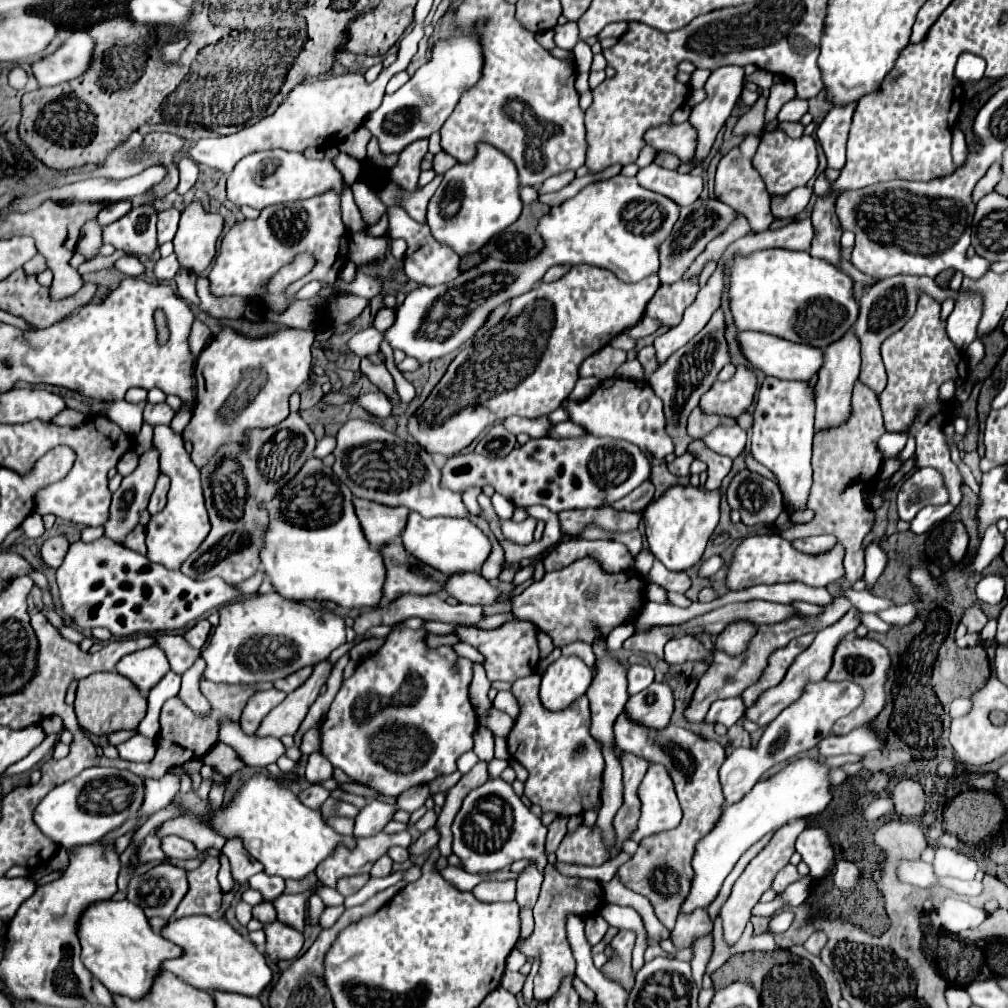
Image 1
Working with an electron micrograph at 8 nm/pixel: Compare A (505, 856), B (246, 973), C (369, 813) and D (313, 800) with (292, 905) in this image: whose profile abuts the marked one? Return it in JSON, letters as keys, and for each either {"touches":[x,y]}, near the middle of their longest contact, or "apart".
{"A":"apart","B":"apart","C":"apart","D":"apart"}

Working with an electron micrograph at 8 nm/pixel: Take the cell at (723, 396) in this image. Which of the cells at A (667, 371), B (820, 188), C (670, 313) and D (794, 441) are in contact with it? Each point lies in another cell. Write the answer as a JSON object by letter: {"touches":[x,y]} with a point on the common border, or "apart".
{"A":{"touches":[704,393]},"B":"apart","C":"apart","D":{"touches":[755,395]}}

